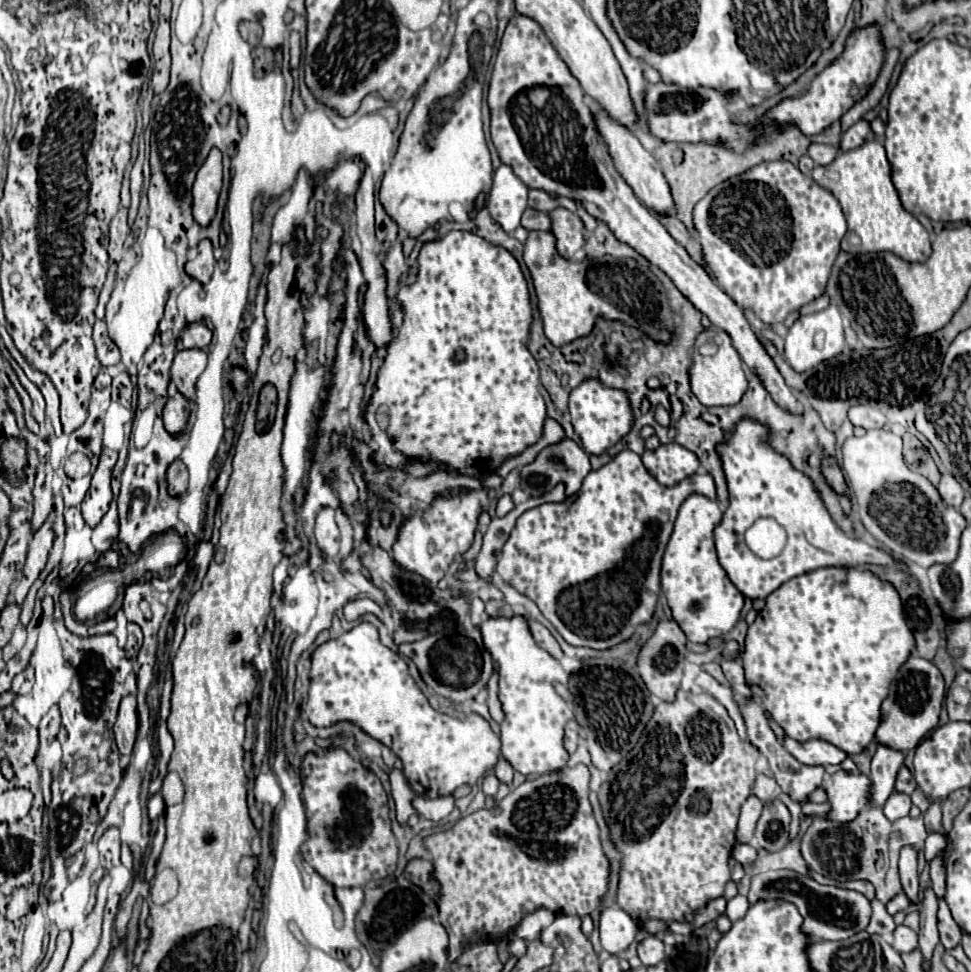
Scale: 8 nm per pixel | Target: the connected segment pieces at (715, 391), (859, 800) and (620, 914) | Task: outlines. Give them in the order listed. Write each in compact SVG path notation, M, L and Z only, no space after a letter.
M702 331L694 343L692 359L694 363L690 367L690 383L694 395L702 405L734 405L742 399L742 395L748 389L748 379L742 369L740 355L724 331Z
M836 771L830 775L830 785L826 785L824 791L828 795L830 811L822 817L834 819L836 823L848 823L856 819L860 809L870 803L870 779L858 771Z
M612 905L612 907L602 909L598 929L600 929L602 947L608 953L616 955L616 953L624 951L634 941L640 925L626 911Z

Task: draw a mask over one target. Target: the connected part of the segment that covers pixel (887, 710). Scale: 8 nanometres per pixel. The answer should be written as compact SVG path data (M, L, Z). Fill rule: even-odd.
M910 655L910 659L900 667L894 683L890 685L888 697L882 701L882 719L876 729L876 741L896 751L914 749L938 725L944 695L946 687L938 667L932 661L926 661L918 655Z

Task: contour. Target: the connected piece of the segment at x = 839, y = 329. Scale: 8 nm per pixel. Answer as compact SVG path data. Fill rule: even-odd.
M828 305L826 309L812 313L812 315L804 315L800 317L786 335L786 345L784 345L784 357L790 363L790 367L798 373L808 371L812 367L816 367L818 363L832 359L836 355L840 355L844 351L844 325L842 325L842 317L838 307Z

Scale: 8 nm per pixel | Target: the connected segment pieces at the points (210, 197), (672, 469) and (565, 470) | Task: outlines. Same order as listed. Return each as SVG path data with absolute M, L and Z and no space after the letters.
M212 147L206 163L198 169L192 187L192 215L194 219L206 227L216 215L216 203L222 189L222 153Z
M660 445L656 451L646 451L642 463L648 473L666 487L678 485L700 467L698 457L680 445Z
M562 439L562 443L554 443L550 447L544 447L536 459L528 465L524 465L522 469L522 481L520 481L520 487L526 495L530 497L538 497L550 489L554 489L558 483L564 483L566 485L566 495L578 491L578 487L582 485L582 479L590 473L590 461L588 461L588 455L582 447L578 447L572 439Z

